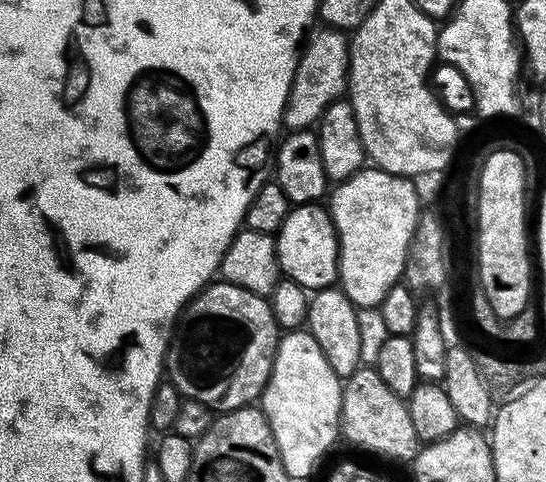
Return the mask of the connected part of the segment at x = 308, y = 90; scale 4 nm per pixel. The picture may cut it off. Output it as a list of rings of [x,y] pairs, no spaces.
[[[324,30],[310,45],[305,45],[294,74],[294,85],[286,99],[284,124],[290,130],[306,130],[319,123],[320,117],[347,91],[351,41],[342,30]]]

